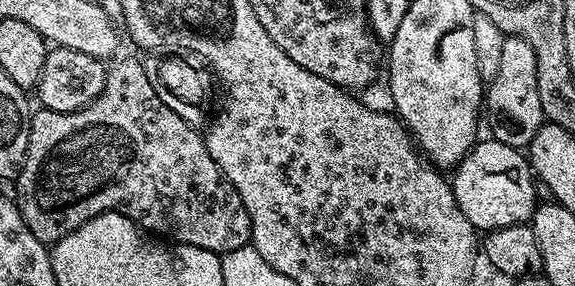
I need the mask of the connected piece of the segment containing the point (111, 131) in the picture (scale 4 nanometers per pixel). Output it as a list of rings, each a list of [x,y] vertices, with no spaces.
[[[138,57],[136,59],[123,58],[120,62],[114,62],[110,63],[107,71],[105,88],[85,108],[81,108],[77,112],[53,112],[39,108],[32,113],[31,127],[29,128],[29,148],[25,156],[25,164],[17,179],[17,185],[19,185],[17,205],[23,214],[29,232],[33,232],[33,236],[37,236],[37,240],[41,243],[54,244],[61,241],[65,236],[69,236],[69,232],[73,232],[81,224],[93,220],[93,216],[101,216],[112,210],[125,215],[127,218],[132,218],[137,225],[156,236],[162,236],[172,242],[184,242],[190,246],[205,248],[220,256],[248,245],[251,240],[249,212],[245,212],[245,204],[241,204],[241,196],[233,188],[233,184],[229,184],[229,180],[221,172],[221,168],[217,168],[213,156],[209,156],[204,135],[196,127],[191,126],[185,120],[181,120],[181,116],[177,116],[177,112],[173,112],[173,108],[161,104],[157,92],[153,92],[153,84],[149,84],[149,76],[145,76],[145,68]]]

